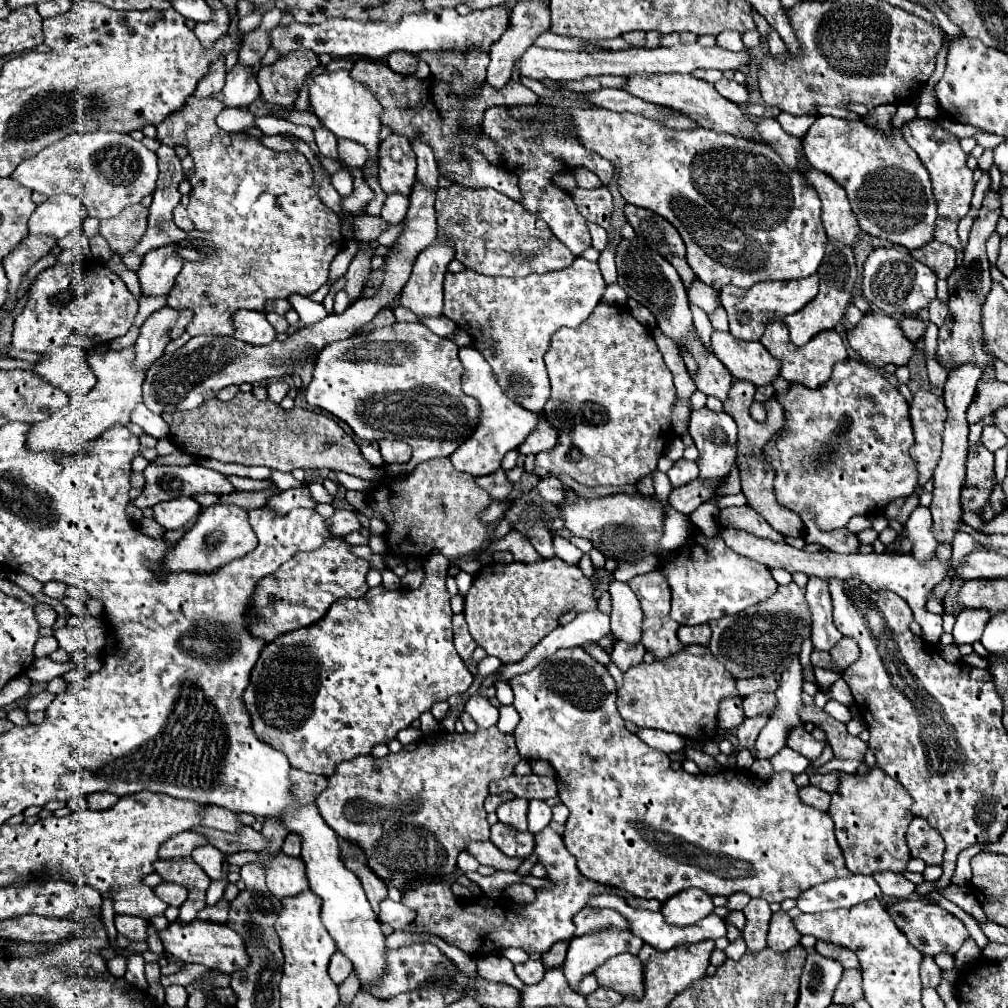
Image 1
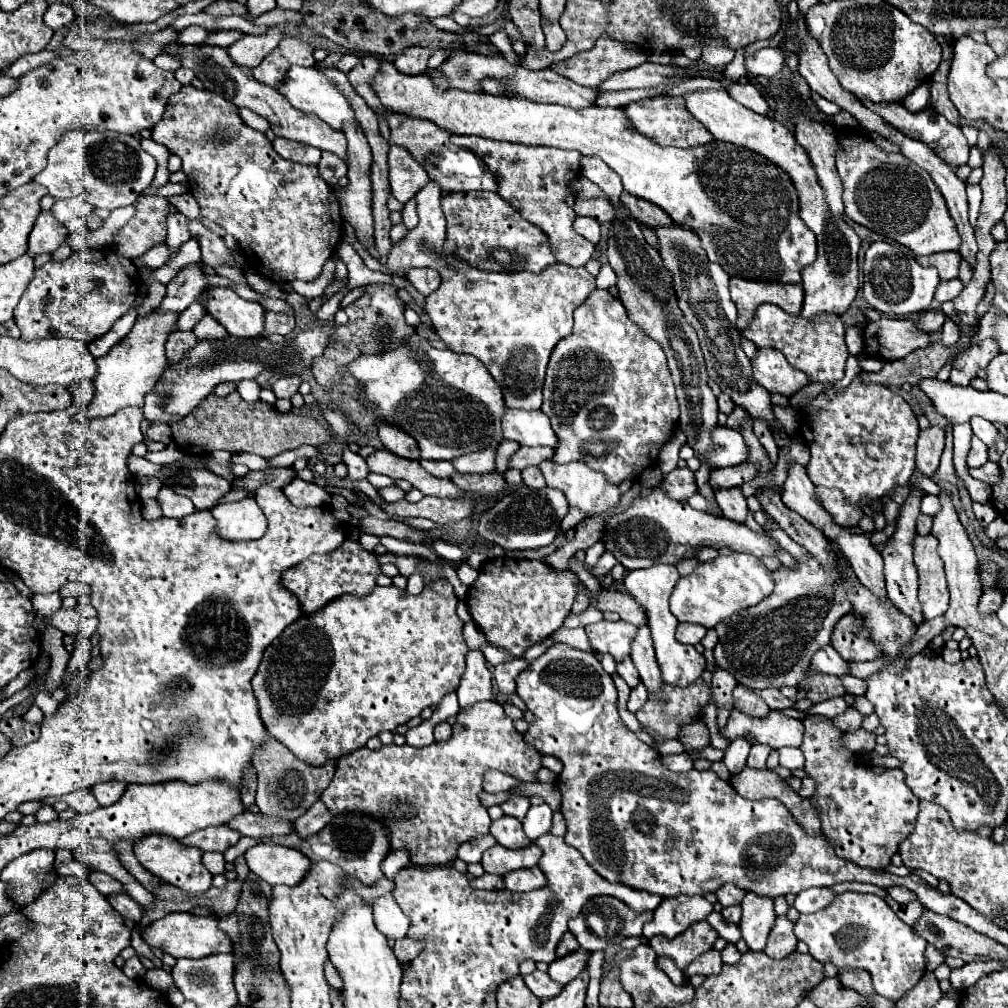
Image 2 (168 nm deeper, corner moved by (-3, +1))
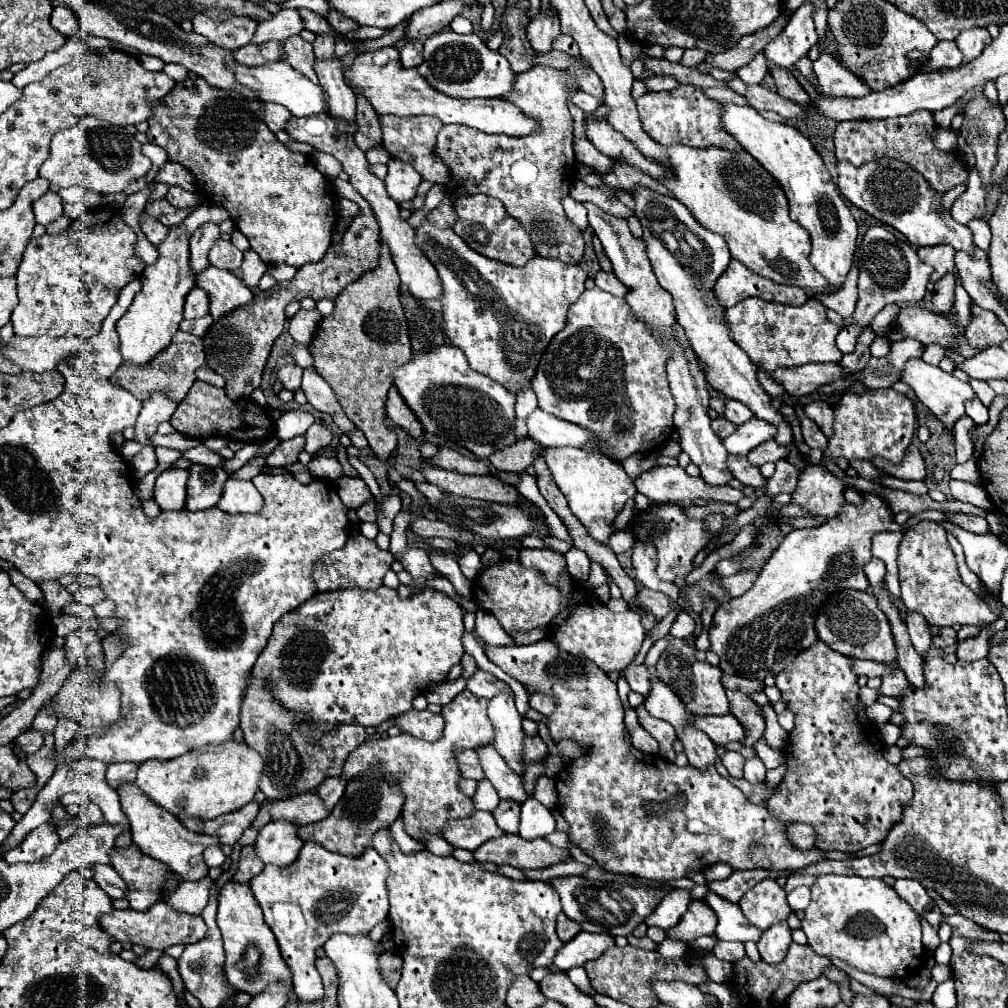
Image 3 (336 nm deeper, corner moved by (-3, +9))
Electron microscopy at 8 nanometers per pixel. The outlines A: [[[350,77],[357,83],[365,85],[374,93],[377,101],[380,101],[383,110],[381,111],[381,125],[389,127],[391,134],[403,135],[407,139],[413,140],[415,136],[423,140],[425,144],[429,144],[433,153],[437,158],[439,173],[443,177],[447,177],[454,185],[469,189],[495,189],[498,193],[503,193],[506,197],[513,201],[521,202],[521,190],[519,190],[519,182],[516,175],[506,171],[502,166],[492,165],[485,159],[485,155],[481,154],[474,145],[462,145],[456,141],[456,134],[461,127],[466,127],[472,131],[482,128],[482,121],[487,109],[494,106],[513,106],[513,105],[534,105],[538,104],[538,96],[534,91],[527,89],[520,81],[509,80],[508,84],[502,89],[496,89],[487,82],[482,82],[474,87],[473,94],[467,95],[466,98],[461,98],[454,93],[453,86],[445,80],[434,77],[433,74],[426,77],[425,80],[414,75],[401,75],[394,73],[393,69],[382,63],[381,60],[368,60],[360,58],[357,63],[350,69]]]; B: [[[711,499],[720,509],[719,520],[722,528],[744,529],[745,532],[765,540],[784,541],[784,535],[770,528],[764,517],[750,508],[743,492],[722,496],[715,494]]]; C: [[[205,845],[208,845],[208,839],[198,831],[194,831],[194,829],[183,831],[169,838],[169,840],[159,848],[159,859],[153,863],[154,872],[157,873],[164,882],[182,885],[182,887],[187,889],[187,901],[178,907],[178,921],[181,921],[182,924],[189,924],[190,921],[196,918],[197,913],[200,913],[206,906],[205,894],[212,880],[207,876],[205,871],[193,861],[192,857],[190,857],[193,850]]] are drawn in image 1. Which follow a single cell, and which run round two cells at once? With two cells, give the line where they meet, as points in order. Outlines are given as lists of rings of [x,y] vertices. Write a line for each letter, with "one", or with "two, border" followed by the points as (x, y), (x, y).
A: one
B: two, border (747, 504), (741, 506), (730, 505), (720, 509)
C: two, border (189, 856), (173, 859), (159, 858)

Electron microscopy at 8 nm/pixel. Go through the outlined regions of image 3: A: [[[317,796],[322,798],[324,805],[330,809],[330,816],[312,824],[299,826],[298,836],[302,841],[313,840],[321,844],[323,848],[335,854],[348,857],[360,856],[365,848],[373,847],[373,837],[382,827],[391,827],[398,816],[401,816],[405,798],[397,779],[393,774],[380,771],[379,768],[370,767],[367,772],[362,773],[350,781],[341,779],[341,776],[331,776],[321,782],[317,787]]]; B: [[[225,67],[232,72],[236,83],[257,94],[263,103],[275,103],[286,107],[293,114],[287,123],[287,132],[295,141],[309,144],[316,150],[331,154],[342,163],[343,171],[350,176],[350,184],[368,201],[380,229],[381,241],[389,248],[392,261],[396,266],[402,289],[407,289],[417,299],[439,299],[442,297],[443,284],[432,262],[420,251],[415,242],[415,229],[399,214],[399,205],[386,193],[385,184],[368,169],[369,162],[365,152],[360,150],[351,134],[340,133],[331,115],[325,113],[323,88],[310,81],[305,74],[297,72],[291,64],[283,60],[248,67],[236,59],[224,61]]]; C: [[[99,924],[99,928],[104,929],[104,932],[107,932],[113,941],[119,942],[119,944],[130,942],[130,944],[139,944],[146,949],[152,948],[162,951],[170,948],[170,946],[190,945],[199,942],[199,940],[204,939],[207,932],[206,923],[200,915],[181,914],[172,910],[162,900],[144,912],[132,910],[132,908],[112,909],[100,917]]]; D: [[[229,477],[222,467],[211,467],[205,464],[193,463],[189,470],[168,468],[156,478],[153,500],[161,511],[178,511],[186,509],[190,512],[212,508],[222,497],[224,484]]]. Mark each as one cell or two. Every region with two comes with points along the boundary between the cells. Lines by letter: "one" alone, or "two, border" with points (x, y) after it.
A: two, border (347, 781), (342, 795), (331, 810)
B: two, border (324, 113), (308, 115), (293, 117)
C: one
D: two, border (189, 470), (186, 481), (184, 508)

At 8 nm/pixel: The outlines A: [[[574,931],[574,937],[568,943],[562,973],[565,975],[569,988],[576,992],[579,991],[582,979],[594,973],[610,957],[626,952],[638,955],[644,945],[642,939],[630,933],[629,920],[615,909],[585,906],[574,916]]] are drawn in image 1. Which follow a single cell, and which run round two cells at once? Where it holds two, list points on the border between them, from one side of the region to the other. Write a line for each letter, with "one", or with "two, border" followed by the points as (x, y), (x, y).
A: two, border (629, 930), (606, 926), (595, 932), (574, 936)

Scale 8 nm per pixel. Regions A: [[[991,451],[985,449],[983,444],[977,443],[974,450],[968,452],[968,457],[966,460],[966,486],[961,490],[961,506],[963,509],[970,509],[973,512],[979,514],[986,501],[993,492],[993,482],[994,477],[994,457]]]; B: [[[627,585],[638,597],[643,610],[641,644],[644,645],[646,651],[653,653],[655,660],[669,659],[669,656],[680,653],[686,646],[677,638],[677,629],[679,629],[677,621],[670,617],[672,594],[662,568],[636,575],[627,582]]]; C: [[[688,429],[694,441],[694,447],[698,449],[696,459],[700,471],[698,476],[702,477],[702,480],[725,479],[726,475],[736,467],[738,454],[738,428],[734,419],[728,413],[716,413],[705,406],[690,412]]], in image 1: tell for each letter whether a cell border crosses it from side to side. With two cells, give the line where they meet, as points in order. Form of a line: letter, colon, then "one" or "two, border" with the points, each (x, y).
A: one
B: one
C: one

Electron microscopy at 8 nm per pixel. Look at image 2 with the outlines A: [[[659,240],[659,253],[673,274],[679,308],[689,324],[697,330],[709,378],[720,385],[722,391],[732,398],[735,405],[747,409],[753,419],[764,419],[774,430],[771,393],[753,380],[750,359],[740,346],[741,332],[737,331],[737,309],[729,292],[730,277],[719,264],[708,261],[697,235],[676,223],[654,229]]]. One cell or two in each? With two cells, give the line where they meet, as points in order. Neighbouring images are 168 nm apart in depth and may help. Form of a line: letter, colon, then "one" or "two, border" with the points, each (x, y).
A: one

